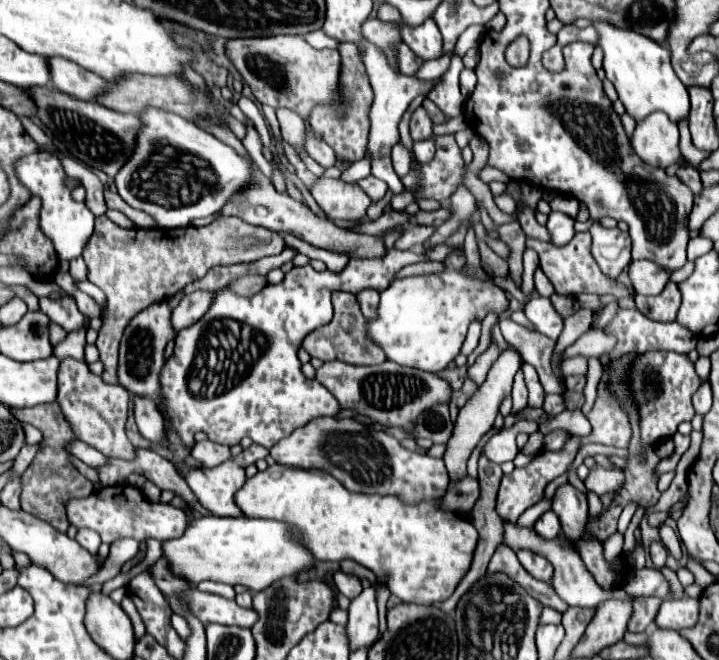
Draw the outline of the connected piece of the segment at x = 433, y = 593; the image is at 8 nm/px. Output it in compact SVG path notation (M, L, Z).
M272 464L264 472L258 472L254 478L248 478L246 484L236 492L236 506L240 506L246 518L270 518L280 520L286 526L296 528L296 536L310 546L316 560L340 562L352 558L362 566L374 570L376 576L388 574L388 588L402 602L414 604L436 604L450 598L468 572L472 564L472 554L478 542L478 532L472 522L458 518L454 512L442 512L436 504L440 500L420 502L416 506L406 506L396 496L380 494L356 494L346 490L334 476L322 470L300 470L282 464Z

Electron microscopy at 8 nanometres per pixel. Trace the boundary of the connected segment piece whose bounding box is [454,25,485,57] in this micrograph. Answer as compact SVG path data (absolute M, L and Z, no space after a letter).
M482 25L469 26L458 38L454 53L463 57L470 48L478 47L483 31L485 31L485 27Z

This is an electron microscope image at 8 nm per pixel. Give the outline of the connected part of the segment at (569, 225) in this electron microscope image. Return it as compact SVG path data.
M550 212L546 228L550 230L552 244L556 244L556 246L564 246L576 234L574 218L564 212Z

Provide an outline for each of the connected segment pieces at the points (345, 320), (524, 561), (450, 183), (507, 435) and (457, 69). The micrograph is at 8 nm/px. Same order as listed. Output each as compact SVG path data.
M336 290L336 294L332 294L332 304L334 304L334 318L330 324L312 330L304 340L302 340L302 348L312 356L312 358L320 358L322 362L328 360L340 360L346 364L380 364L386 360L384 350L380 350L380 346L376 346L376 342L372 342L368 338L368 320L362 316L360 306L356 302L356 296L350 292L340 292Z
M520 550L520 552L518 552L518 560L520 560L520 564L522 564L536 580L550 582L550 578L552 578L552 564L550 564L546 558L542 558L542 556L538 556L538 554L530 552L530 550Z
M452 134L434 136L434 144L434 160L428 164L420 164L418 172L410 172L406 178L402 178L402 184L420 186L416 200L434 198L438 202L444 202L450 198L452 190L456 190L462 184L464 160Z
M520 420L510 428L498 430L490 436L490 440L486 442L486 446L482 448L482 454L486 454L488 460L494 460L496 464L502 464L506 460L514 460L514 456L520 452L516 446L516 434L528 428L528 432L536 432L536 422L530 420Z
M452 56L448 72L440 78L438 86L432 88L432 92L428 94L428 98L444 112L446 118L454 118L464 112L466 98L460 94L460 86L458 86L458 76L460 76L462 68L464 68L462 58Z

